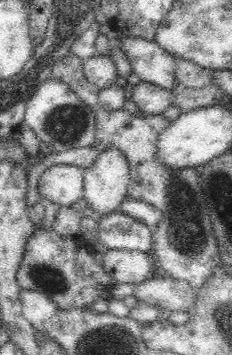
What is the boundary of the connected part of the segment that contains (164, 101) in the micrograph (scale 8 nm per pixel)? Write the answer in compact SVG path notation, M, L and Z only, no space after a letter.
M141 82L129 90L129 99L140 115L159 115L172 105L172 93L151 83Z

